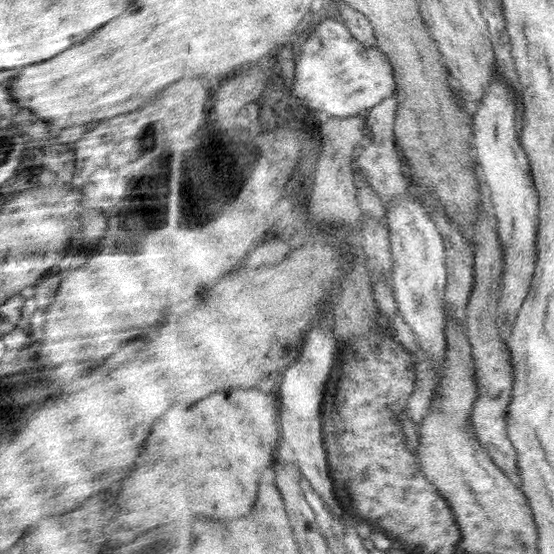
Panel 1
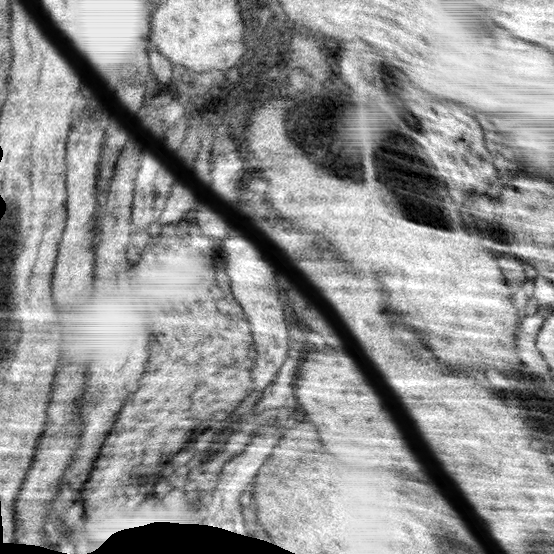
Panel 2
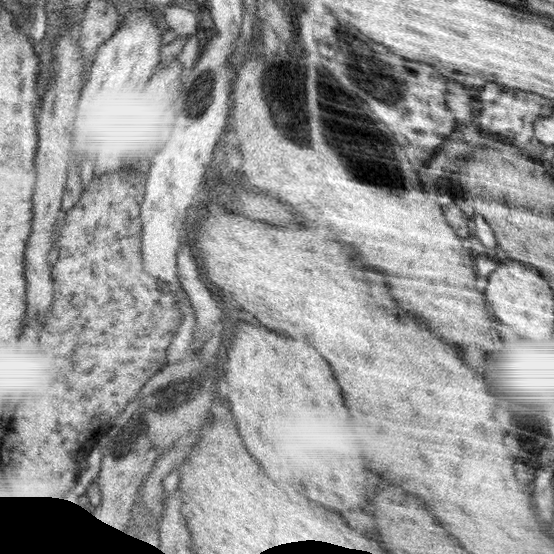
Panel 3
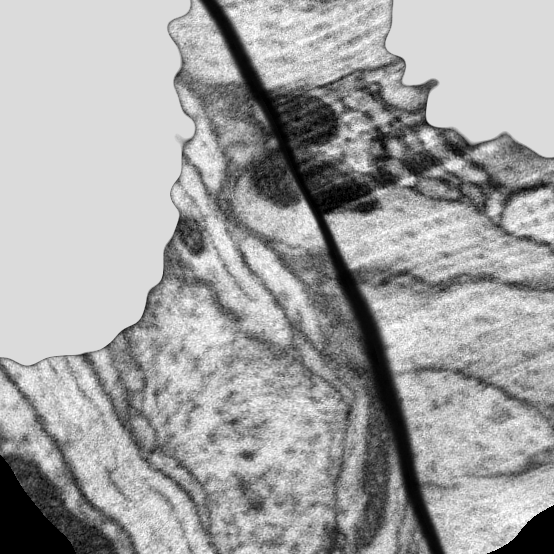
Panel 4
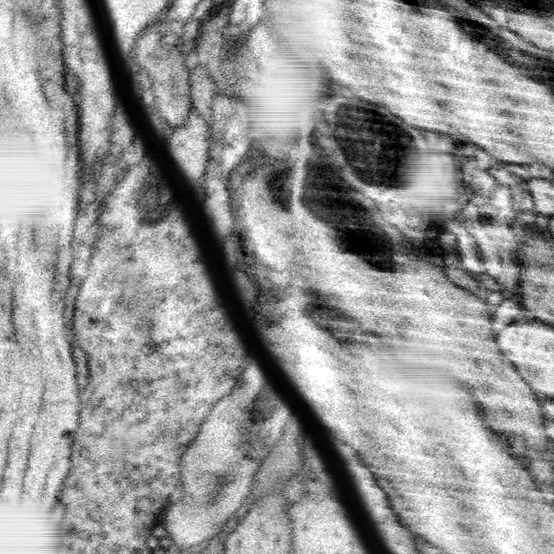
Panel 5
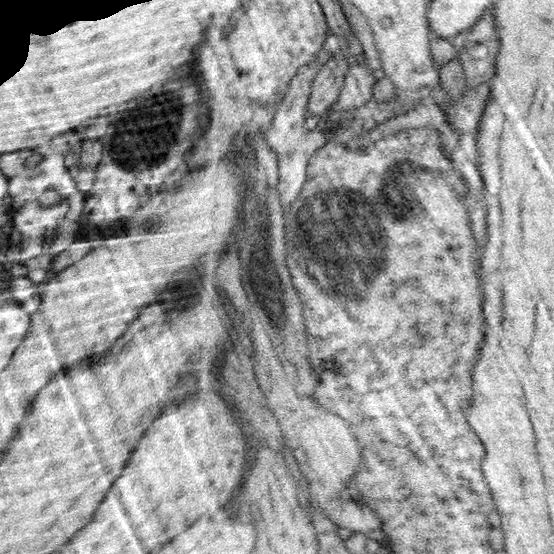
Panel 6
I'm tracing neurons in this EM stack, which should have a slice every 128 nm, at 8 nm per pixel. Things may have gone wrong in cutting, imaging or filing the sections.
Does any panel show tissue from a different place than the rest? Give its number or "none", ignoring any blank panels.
none

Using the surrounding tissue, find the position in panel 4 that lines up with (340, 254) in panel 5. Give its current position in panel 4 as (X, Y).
(335, 214)

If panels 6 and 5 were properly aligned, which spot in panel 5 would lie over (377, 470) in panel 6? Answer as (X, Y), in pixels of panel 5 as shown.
(173, 471)

